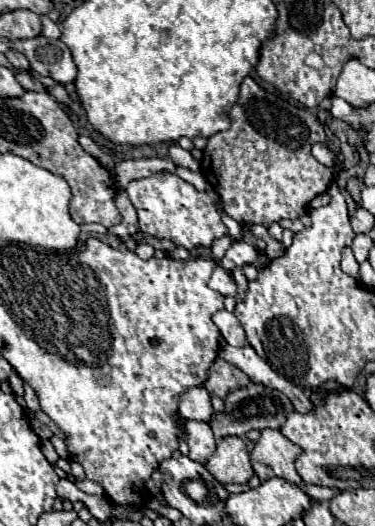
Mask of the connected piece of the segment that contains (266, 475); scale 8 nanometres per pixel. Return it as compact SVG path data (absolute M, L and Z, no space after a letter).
M263 429L257 445L251 451L249 461L255 475L261 481L267 481L271 477L281 477L297 487L303 487L303 481L293 465L299 453L301 449L295 443L291 443L281 431Z

